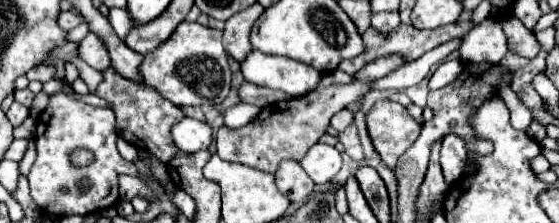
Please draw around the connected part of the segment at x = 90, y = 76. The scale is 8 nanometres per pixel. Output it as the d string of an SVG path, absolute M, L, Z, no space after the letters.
M73 59L71 63L77 67L77 71L79 71L81 79L87 83L87 87L89 87L89 93L93 93L93 91L97 89L99 81L101 81L101 73L99 73L99 71L95 71L93 67L87 67L87 65L85 65L81 59Z

